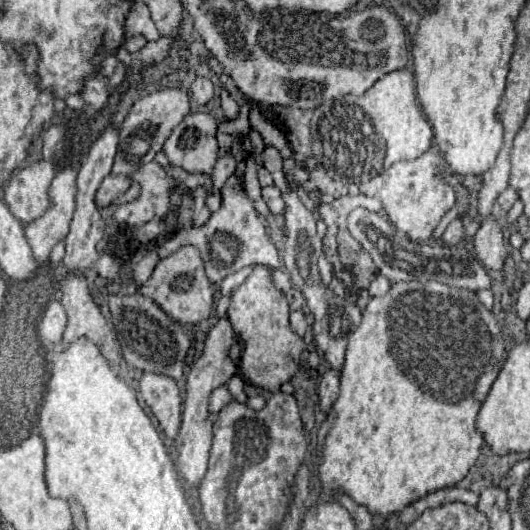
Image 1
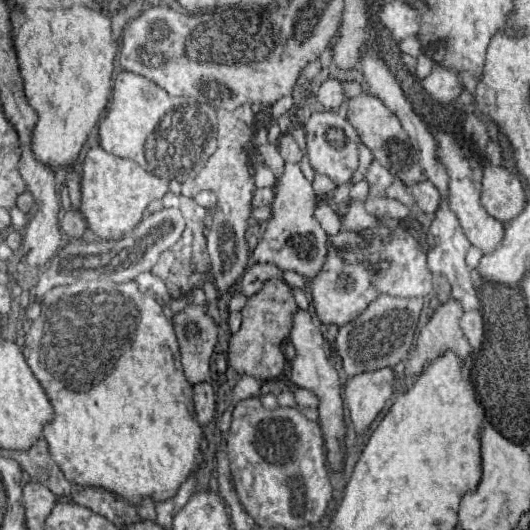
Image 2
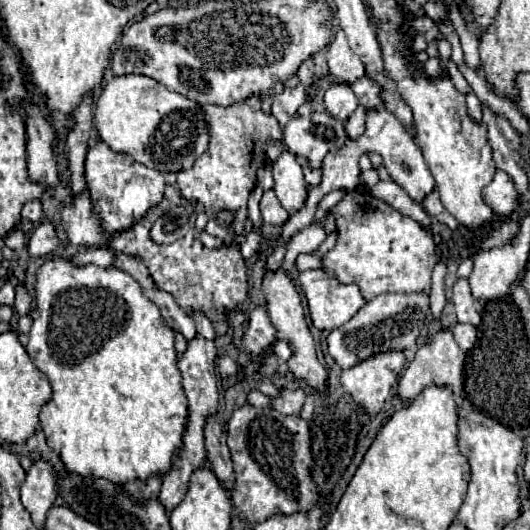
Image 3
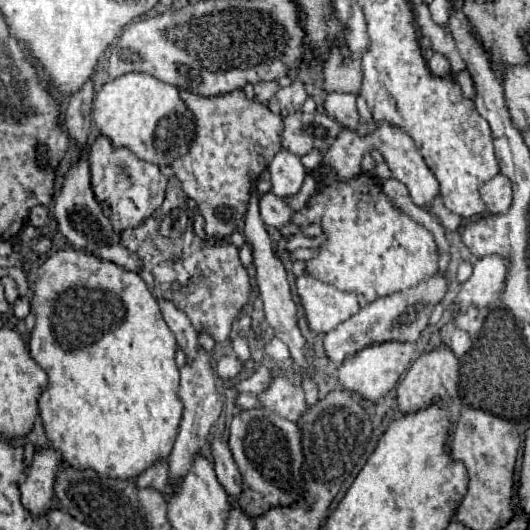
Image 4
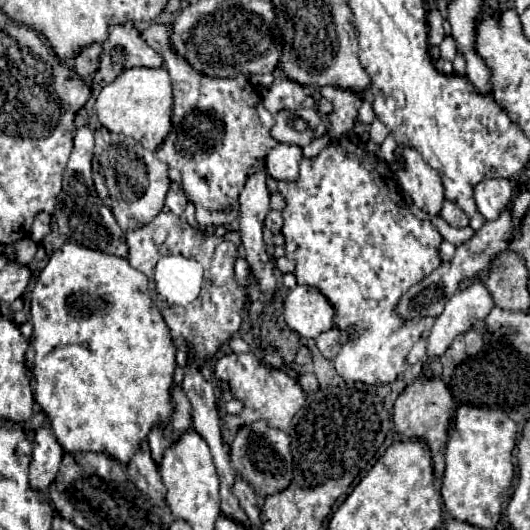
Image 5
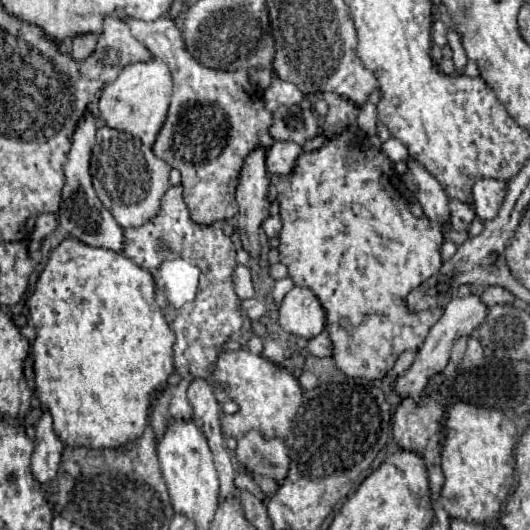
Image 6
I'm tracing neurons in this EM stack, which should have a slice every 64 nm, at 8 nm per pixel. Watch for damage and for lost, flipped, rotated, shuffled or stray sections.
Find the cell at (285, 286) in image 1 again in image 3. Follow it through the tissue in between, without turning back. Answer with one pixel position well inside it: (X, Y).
(274, 262)

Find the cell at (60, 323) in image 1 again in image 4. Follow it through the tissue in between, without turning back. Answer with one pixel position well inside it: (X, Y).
(461, 342)

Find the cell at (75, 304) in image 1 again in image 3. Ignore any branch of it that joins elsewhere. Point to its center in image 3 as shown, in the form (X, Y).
(440, 362)

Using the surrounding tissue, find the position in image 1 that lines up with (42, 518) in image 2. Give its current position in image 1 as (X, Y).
(487, 518)

